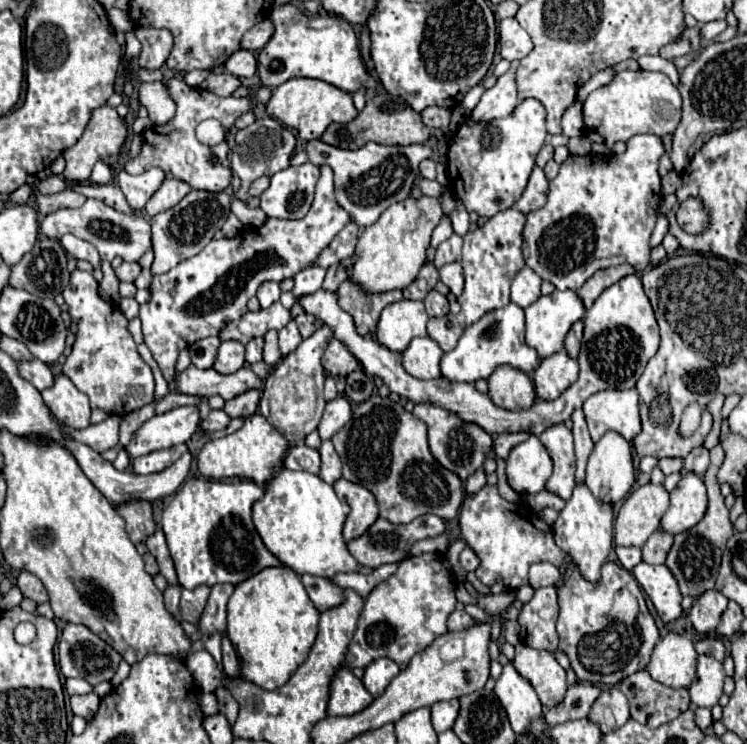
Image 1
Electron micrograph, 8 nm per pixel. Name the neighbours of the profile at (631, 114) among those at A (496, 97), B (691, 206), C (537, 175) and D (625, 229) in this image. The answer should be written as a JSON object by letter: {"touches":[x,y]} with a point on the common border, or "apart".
{"A":"apart","B":"apart","C":"apart","D":{"touches":[644,133]}}

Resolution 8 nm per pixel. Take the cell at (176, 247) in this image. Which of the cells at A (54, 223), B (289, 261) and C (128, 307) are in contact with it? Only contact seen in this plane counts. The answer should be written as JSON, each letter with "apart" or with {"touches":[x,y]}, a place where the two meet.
{"A":{"touches":[150,233]},"B":{"touches":[185,259]},"C":"apart"}

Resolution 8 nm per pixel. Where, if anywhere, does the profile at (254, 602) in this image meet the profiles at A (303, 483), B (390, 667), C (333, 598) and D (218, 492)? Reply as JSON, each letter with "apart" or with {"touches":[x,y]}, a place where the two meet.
{"A":{"touches":[291,569]},"B":"apart","C":{"touches":[308,596]},"D":{"touches":[257,572]}}

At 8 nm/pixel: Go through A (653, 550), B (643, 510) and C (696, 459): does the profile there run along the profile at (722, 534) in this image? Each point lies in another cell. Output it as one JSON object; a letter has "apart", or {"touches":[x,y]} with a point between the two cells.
{"A":{"touches":[669,549]},"B":"apart","C":{"touches":[709,464]}}

